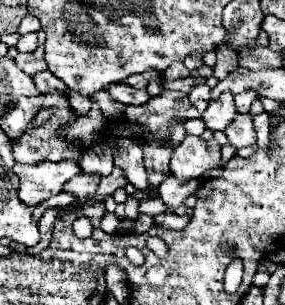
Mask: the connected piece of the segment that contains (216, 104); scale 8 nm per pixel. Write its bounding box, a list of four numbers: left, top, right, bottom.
[203,92,237,130]

